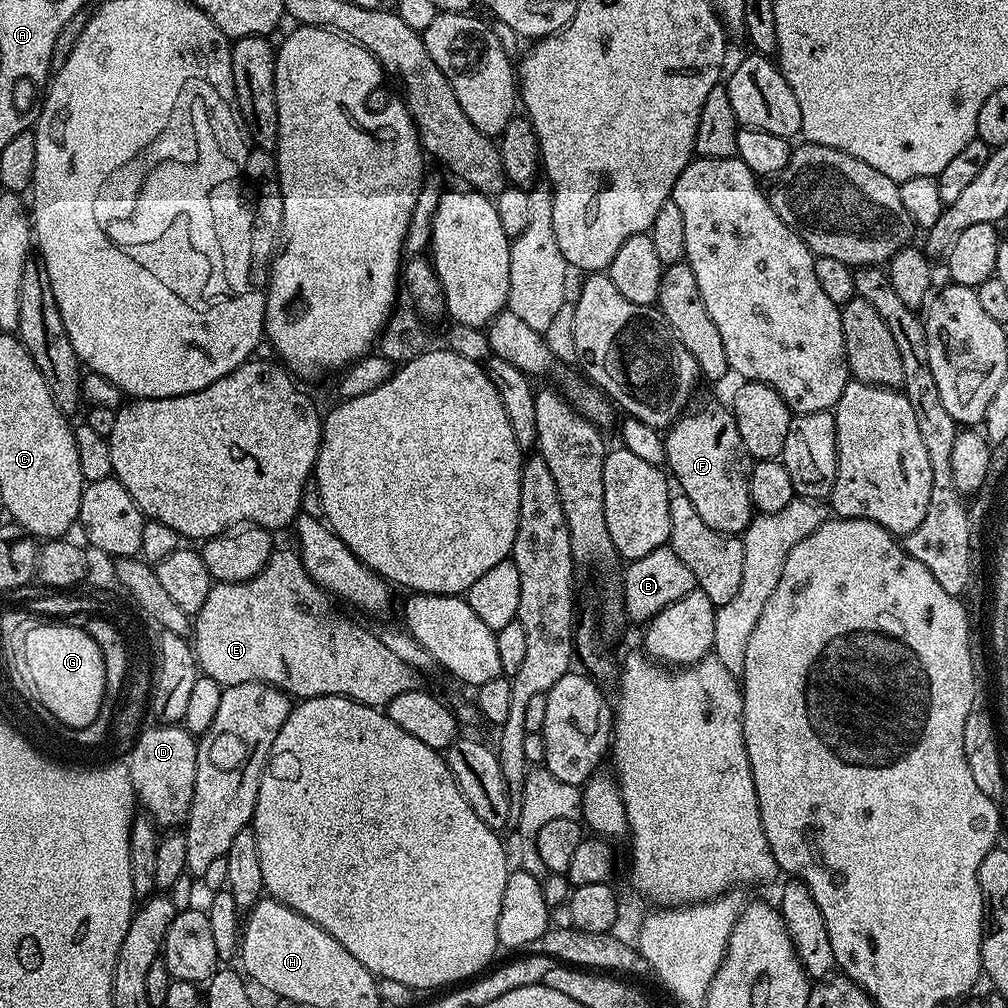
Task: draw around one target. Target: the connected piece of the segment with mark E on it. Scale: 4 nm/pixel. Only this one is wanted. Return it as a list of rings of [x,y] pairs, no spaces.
[[[284,548],[281,552],[280,549],[273,551],[268,565],[257,576],[250,578],[246,582],[213,583],[210,594],[206,594],[206,602],[202,602],[202,610],[195,613],[194,616],[194,637],[196,636],[196,640],[194,639],[194,651],[199,671],[205,676],[214,678],[214,682],[218,682],[224,688],[238,686],[242,682],[258,682],[259,684],[269,684],[272,688],[278,688],[281,692],[288,693],[289,697],[295,698],[297,701],[318,698],[319,696],[345,696],[351,700],[357,700],[359,704],[365,704],[371,708],[379,708],[381,710],[387,709],[388,704],[394,698],[398,698],[398,694],[406,694],[406,690],[420,688],[422,684],[420,682],[420,679],[422,679],[421,673],[416,671],[414,666],[408,666],[397,655],[393,655],[389,647],[385,647],[379,641],[377,633],[373,629],[363,628],[362,625],[355,624],[350,617],[343,616],[332,605],[334,603],[333,597],[307,574],[307,570],[300,560],[299,551],[292,548],[291,550]]]

